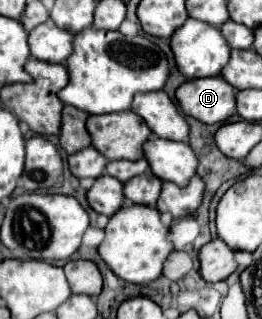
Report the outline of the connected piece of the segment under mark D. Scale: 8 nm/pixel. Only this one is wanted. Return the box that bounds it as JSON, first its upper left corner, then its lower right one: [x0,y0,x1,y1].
[175,76,235,124]

